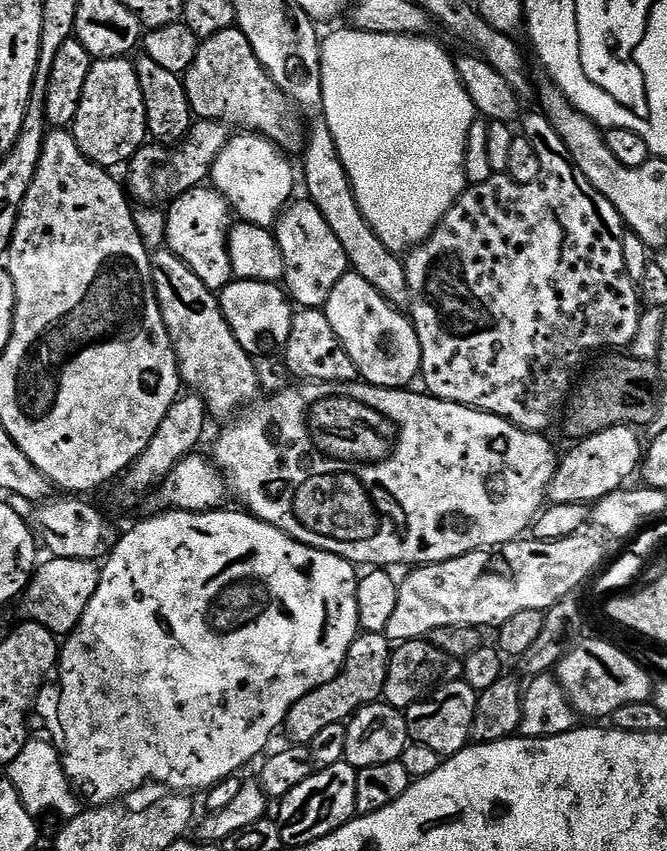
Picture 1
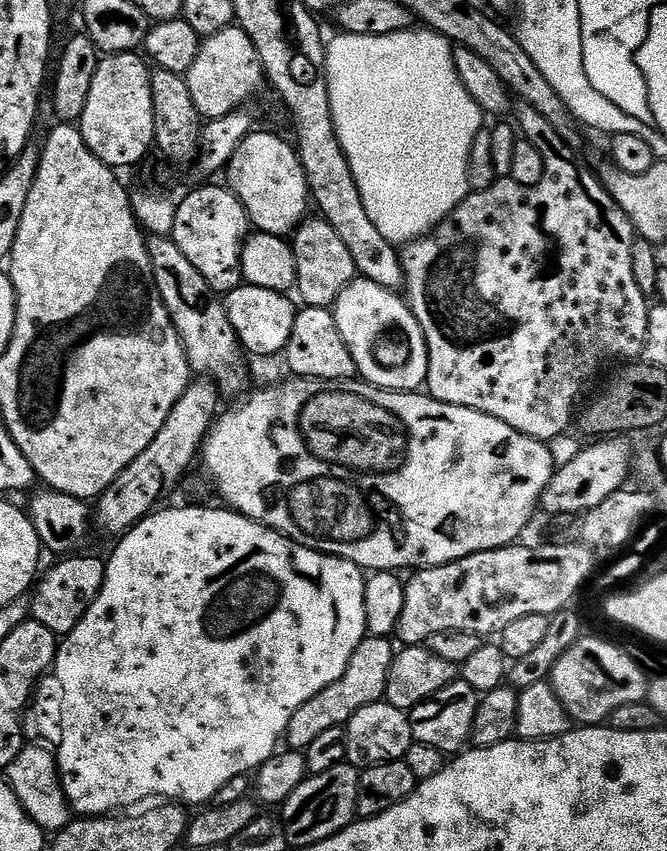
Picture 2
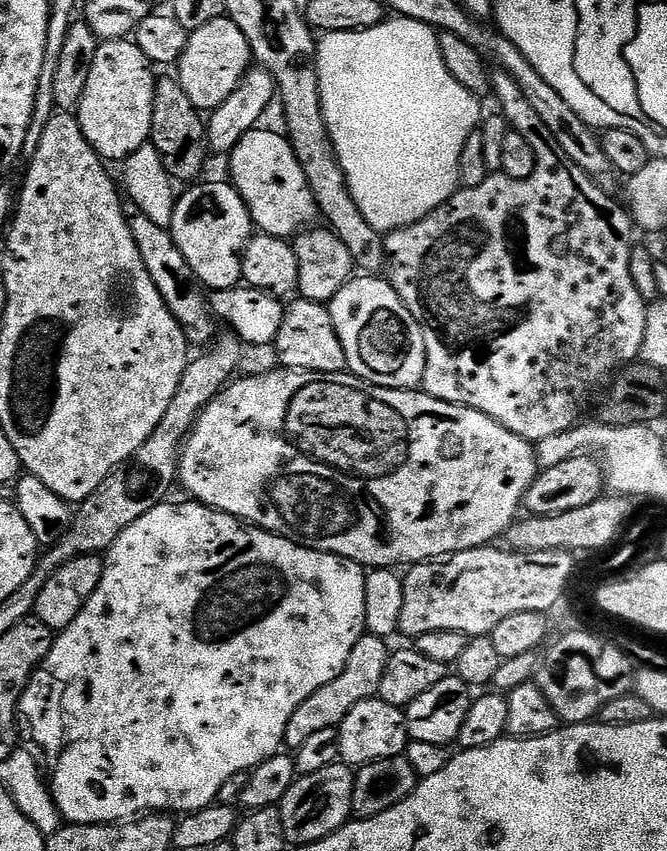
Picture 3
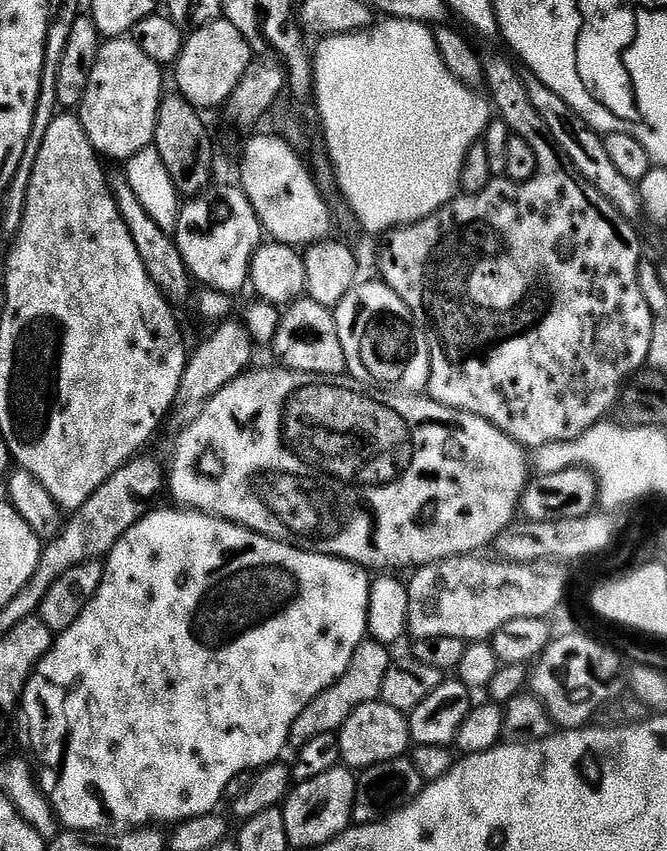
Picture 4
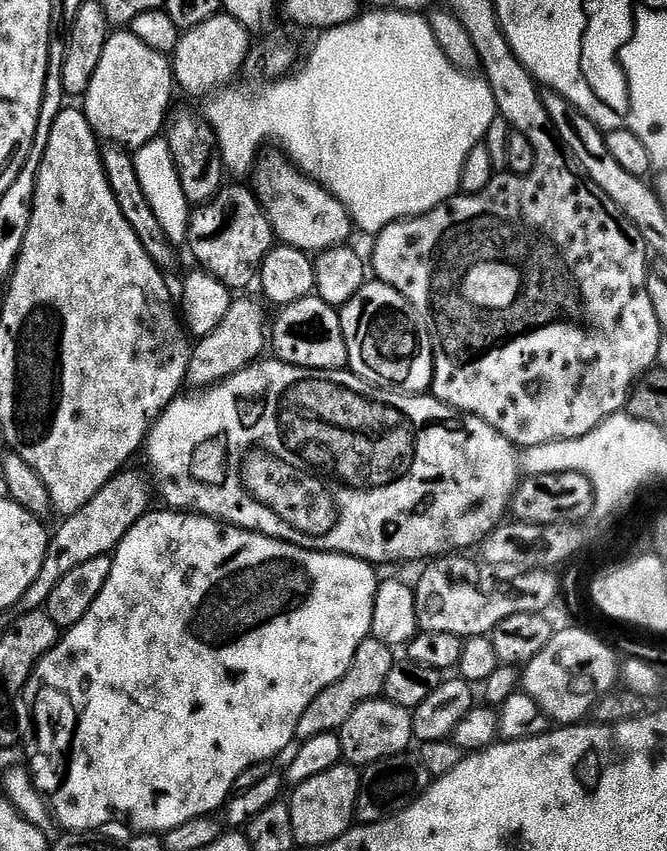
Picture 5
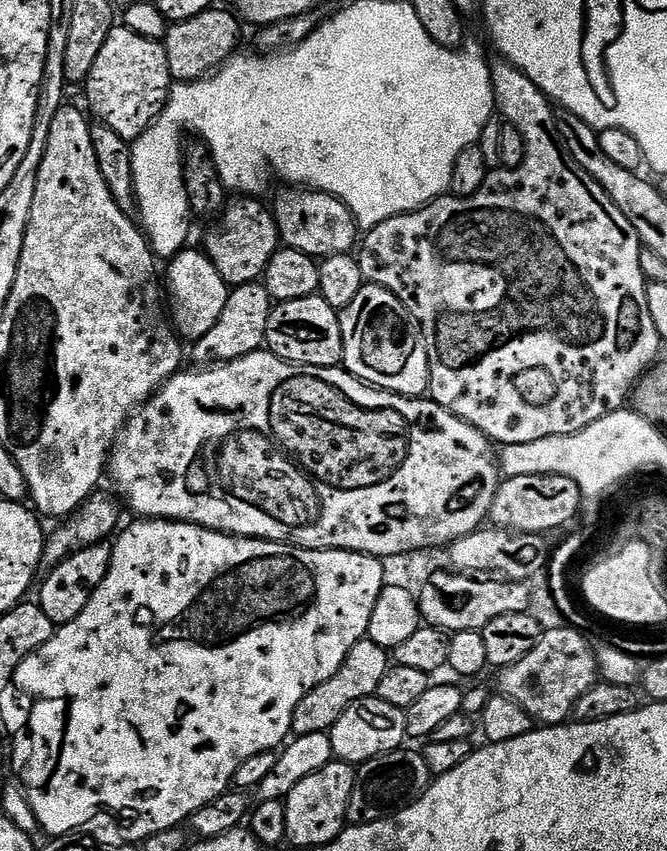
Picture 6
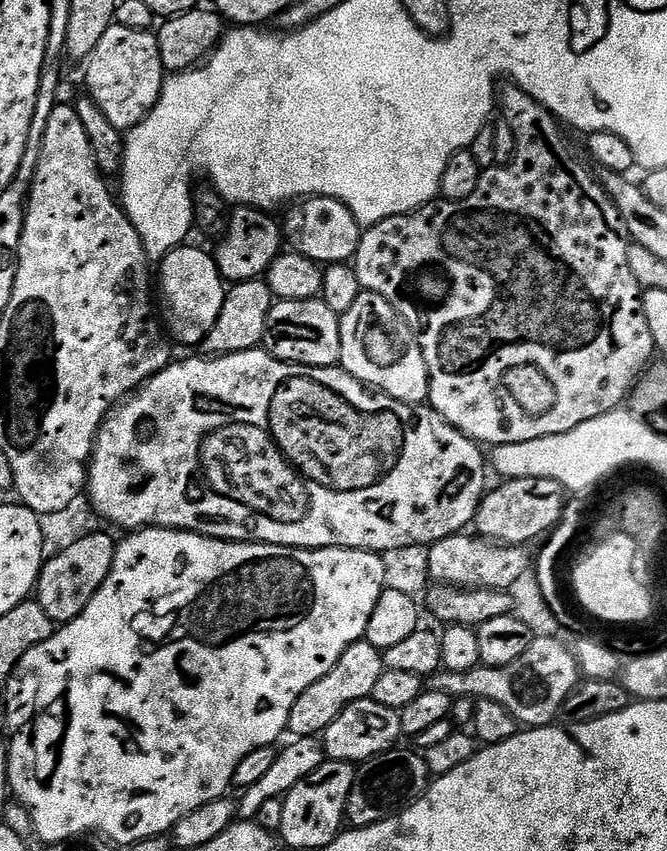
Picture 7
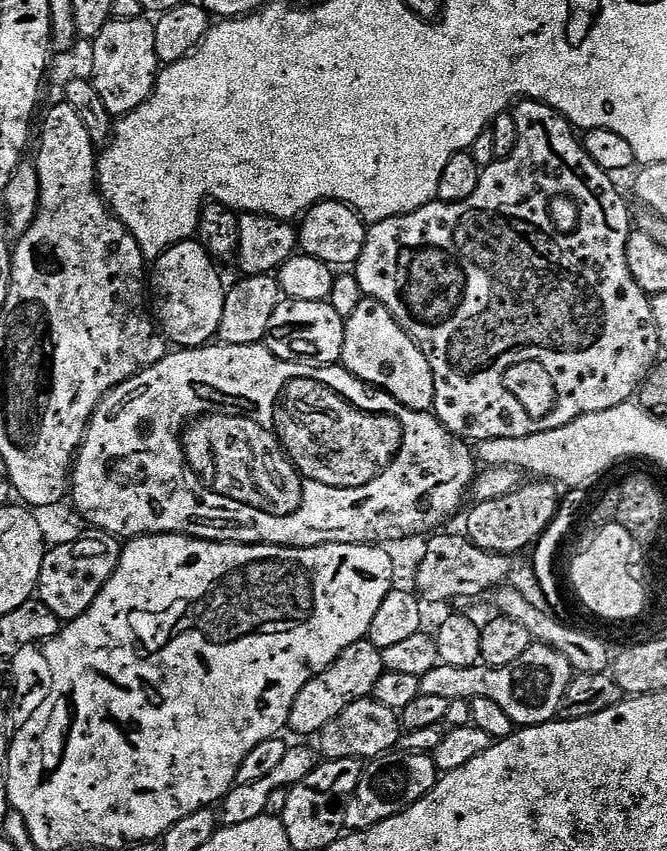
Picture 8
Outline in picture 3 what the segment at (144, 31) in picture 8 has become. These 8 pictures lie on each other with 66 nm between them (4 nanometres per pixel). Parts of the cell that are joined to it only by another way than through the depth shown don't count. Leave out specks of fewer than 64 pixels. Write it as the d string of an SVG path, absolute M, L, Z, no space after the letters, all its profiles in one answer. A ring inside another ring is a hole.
M131 39L105 40L97 47L94 62L90 66L90 78L86 78L86 90L82 90L80 107L76 109L74 115L76 121L80 123L86 142L90 142L90 146L99 154L101 160L123 162L130 154L134 154L134 150L149 143L158 79L157 73L154 74L152 71L154 71L152 61L146 58L146 54L142 54L140 47Z

